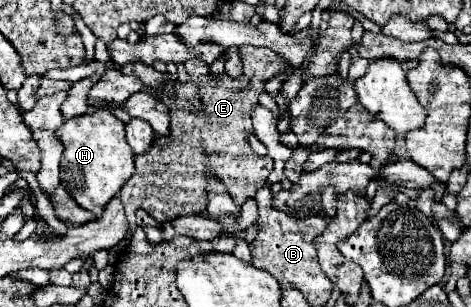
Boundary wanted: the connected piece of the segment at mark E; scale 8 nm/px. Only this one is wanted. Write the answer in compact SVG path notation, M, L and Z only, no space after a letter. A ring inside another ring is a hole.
M97 40L95 44L95 60L106 61L106 71L98 84L90 90L90 104L121 104L134 92L146 90L156 100L162 100L170 110L170 134L154 138L148 152L136 156L136 172L120 190L120 200L126 208L126 216L130 226L126 240L132 237L137 228L136 210L148 210L158 222L170 222L178 216L198 214L204 212L208 206L208 192L206 184L210 180L210 172L214 180L226 186L228 194L232 196L236 206L242 206L244 200L254 196L258 188L266 182L268 174L272 172L272 158L258 156L250 146L250 136L254 134L252 128L252 110L258 106L258 98L264 92L264 86L276 74L290 76L294 68L282 60L278 54L258 54L256 46L240 46L240 60L244 64L242 76L230 74L204 74L204 76L190 76L188 82L180 82L166 76L166 82L174 84L174 96L166 90L150 90L142 84L136 74L120 74L111 62L106 44Z

